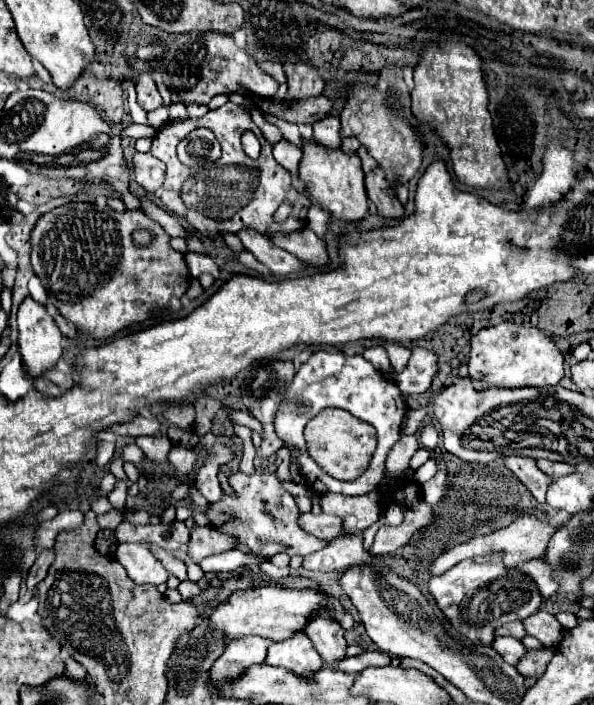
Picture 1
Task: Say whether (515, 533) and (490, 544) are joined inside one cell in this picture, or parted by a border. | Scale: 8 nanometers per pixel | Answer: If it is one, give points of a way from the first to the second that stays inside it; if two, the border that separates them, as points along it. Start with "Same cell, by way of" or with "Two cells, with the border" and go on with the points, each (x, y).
Same cell, by way of (502, 542)

